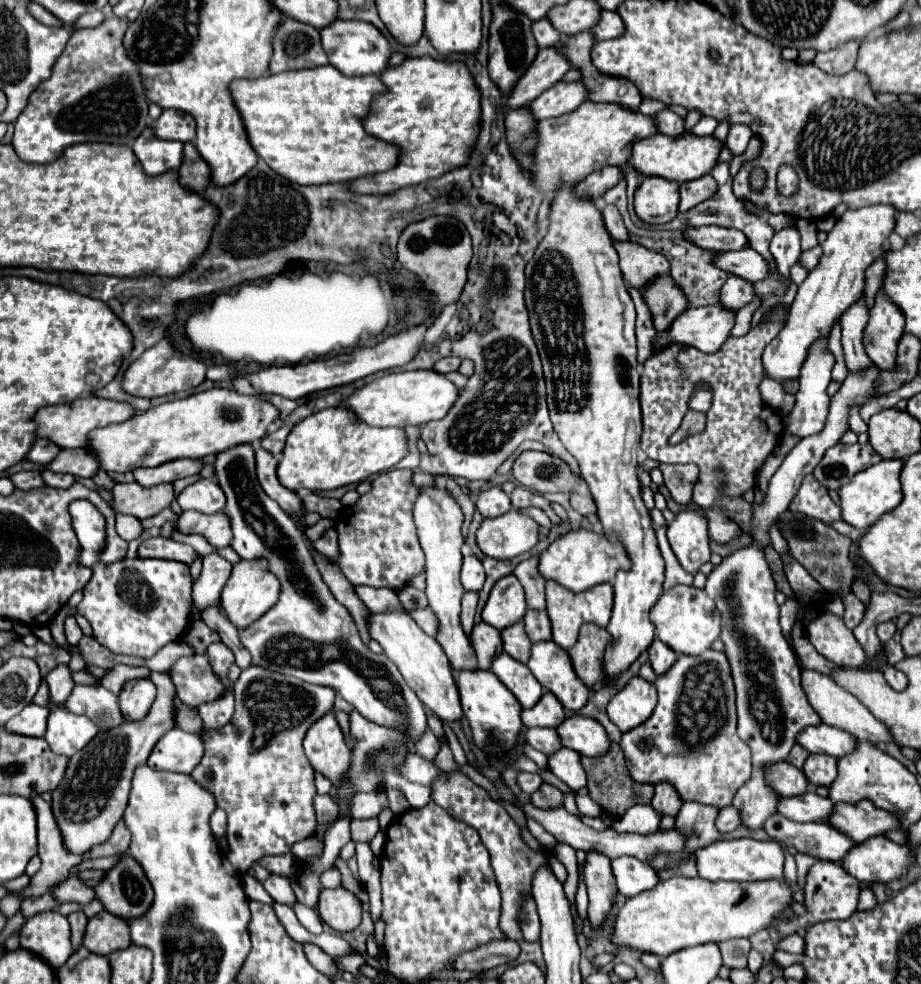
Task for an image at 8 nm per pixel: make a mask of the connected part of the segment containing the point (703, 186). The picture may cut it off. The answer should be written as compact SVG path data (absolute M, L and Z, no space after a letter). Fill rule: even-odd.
M705 174L705 176L697 178L697 180L691 180L691 182L683 182L681 184L679 212L691 210L695 204L701 204L703 200L711 198L715 192L717 192L717 182L709 174Z

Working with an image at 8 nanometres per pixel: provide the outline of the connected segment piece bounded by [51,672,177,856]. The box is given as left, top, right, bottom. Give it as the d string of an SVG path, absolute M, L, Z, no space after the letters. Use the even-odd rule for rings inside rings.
M151 672L149 680L157 686L157 700L149 714L137 722L123 722L117 728L99 732L91 744L69 758L67 772L51 796L51 808L55 822L61 830L63 848L71 854L83 856L91 848L109 840L115 824L123 818L127 796L131 790L131 776L139 764L145 764L157 740L173 728L175 686L163 672Z

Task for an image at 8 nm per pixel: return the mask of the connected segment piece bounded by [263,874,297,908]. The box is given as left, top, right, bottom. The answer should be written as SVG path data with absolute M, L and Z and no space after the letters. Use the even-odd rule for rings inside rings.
M271 874L265 882L263 882L263 888L275 898L275 902L279 904L287 904L287 906L295 906L297 904L297 898L293 894L293 888L289 884L289 878L283 878L283 876L275 876Z

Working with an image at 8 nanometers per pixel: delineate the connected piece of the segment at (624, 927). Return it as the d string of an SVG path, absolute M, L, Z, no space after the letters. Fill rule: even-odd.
M673 876L669 880L659 880L651 890L627 898L615 918L611 942L619 948L627 946L665 958L671 952L697 944L749 938L761 928L773 924L791 900L791 886L787 884L787 888L783 888L777 880L739 884Z

